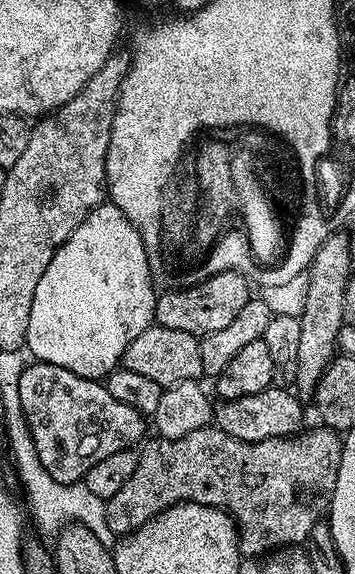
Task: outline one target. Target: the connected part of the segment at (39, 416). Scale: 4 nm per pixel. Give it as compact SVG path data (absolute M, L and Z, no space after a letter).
M38 360L25 364L22 379L18 379L18 399L22 399L22 416L38 459L58 485L83 482L94 463L114 451L133 448L145 436L145 418L134 407L114 399L107 384L74 375L66 367Z

